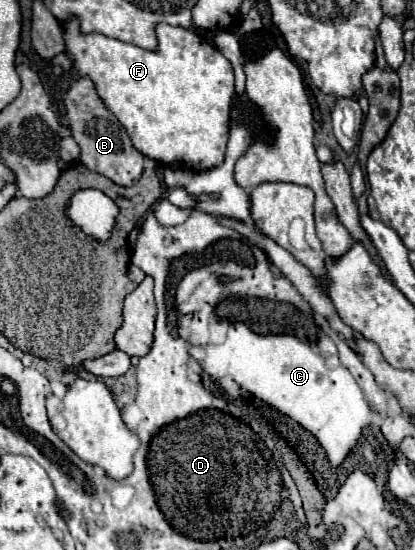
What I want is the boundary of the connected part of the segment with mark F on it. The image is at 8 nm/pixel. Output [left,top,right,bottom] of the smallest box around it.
[62,16,234,170]

